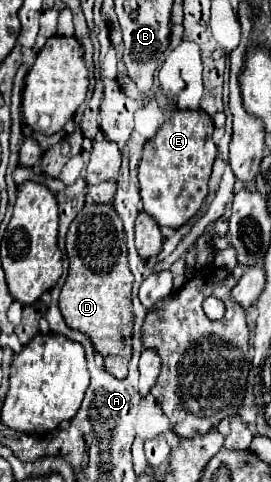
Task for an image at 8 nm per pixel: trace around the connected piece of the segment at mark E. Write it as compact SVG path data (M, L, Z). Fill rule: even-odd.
M172 111L168 121L158 129L154 139L144 145L138 165L140 197L144 211L158 223L172 229L182 227L196 215L206 193L216 145L212 141L214 123L204 111Z

